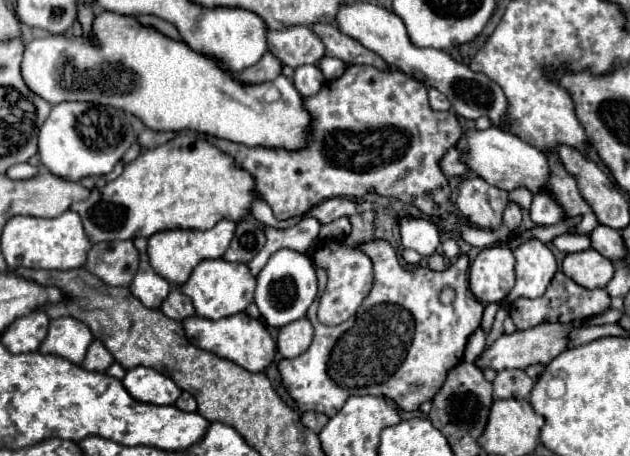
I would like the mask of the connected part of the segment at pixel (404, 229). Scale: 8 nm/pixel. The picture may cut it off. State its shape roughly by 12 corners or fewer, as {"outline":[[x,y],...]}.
{"outline":[[401,216],[403,246],[431,256],[439,230],[429,218]]}

